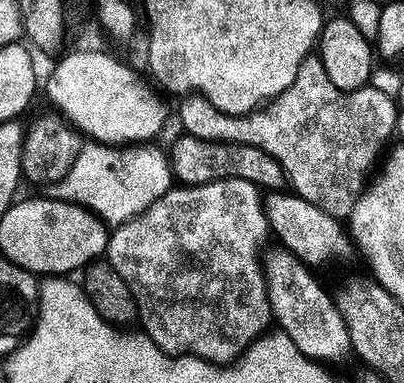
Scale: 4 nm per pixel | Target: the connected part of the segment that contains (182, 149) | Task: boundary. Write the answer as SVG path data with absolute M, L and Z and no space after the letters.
M180 135L176 146L170 149L172 172L178 178L179 184L184 187L193 185L209 185L215 181L226 179L242 179L246 183L254 183L261 191L273 188L272 181L285 180L284 168L266 151L249 145L231 145L222 140L203 141L197 137Z

